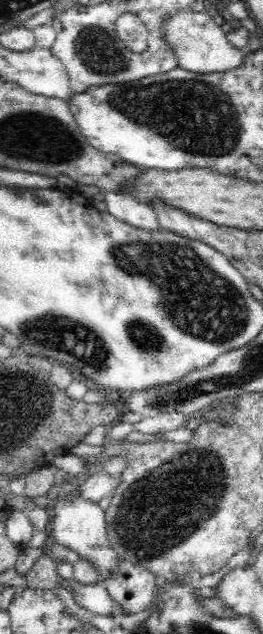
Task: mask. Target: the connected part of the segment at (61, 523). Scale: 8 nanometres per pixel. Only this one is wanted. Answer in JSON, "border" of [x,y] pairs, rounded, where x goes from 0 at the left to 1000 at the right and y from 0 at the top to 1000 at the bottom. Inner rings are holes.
{"border":[[[316,784],[217,790],[209,803],[202,803],[202,822],[194,822],[190,831],[202,831],[202,850],[217,850],[232,861],[270,866],[304,880],[354,890],[376,920],[395,920],[399,915],[437,907],[449,899],[452,880],[411,852],[395,808],[376,797],[361,797],[361,793],[346,793],[346,789],[323,789]]]}

